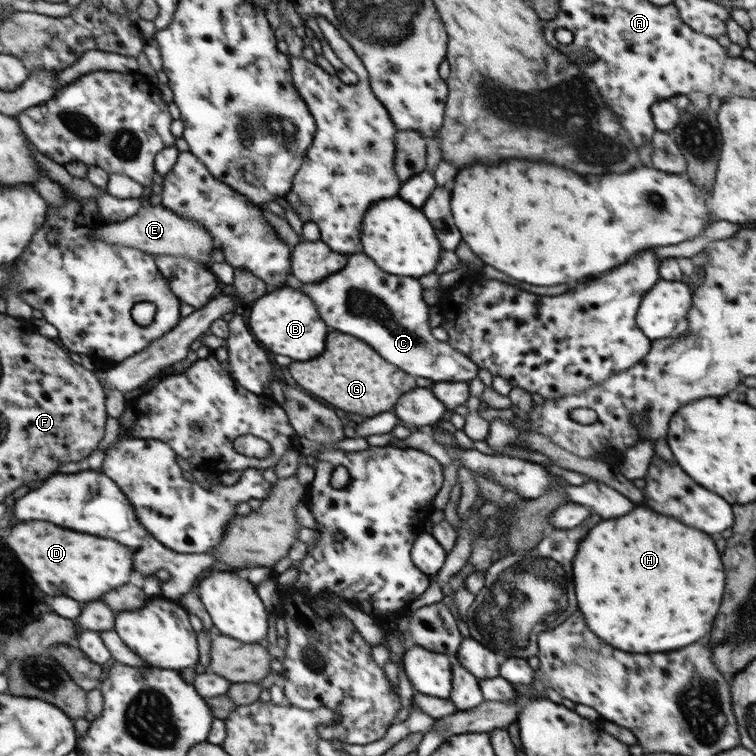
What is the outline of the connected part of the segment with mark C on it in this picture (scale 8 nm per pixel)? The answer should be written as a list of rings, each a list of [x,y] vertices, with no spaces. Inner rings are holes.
[[[354,254],[350,256],[348,264],[342,270],[334,272],[328,276],[328,280],[320,280],[314,284],[304,284],[298,282],[298,288],[304,288],[304,292],[316,302],[318,312],[322,320],[332,326],[334,330],[340,330],[344,334],[352,334],[366,344],[370,344],[384,360],[390,364],[398,366],[400,370],[428,378],[434,383],[438,382],[470,382],[473,378],[478,377],[478,365],[466,356],[462,351],[455,349],[448,342],[438,341],[431,332],[430,328],[430,305],[424,301],[424,287],[416,278],[411,276],[396,276],[382,272],[374,260],[370,260],[366,254]]]

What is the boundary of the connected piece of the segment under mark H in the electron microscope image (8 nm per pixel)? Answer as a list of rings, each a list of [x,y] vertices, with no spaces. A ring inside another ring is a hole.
[[[640,506],[622,518],[602,520],[594,526],[578,544],[572,574],[578,606],[588,628],[614,648],[638,654],[676,650],[706,636],[712,630],[726,588],[720,552],[706,532]]]

